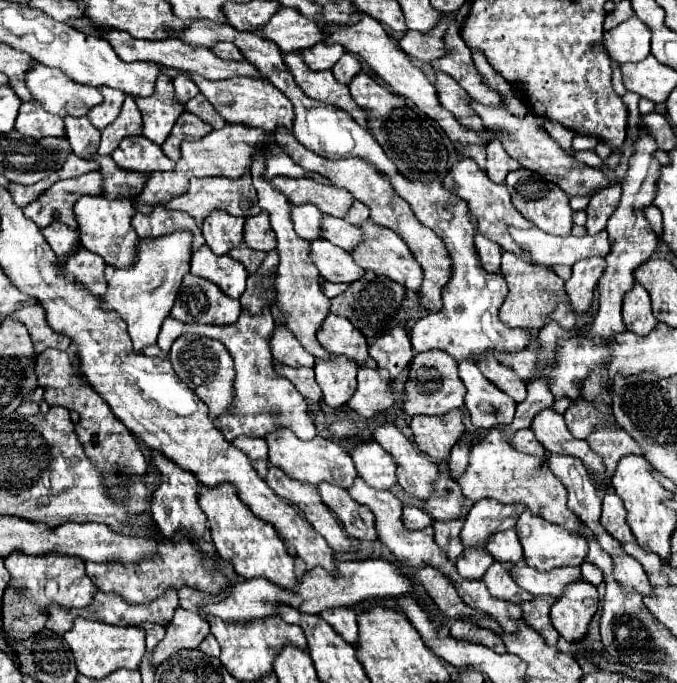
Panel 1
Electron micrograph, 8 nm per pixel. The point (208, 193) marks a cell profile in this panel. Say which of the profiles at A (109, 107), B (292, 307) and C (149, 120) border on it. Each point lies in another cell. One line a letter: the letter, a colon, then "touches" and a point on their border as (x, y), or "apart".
A: apart
B: touches (255, 191)
C: apart

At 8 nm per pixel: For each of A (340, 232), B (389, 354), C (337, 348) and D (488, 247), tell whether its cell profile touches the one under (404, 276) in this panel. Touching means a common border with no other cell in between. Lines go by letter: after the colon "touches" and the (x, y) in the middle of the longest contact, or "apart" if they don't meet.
A: touches (360, 240)
B: apart
C: apart
D: apart

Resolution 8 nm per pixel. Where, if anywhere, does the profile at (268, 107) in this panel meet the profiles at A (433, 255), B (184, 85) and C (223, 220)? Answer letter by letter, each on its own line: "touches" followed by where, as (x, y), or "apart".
A: touches (282, 127)
B: touches (194, 83)
C: apart

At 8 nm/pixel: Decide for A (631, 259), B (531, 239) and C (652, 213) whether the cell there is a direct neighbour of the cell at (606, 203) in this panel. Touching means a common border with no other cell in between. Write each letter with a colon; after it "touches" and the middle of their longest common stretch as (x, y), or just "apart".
A: touches (617, 207)
B: touches (595, 233)
C: apart

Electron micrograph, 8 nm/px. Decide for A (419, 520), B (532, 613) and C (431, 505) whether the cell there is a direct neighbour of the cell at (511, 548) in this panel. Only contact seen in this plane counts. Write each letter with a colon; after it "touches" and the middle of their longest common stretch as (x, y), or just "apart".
A: apart
B: apart
C: apart

